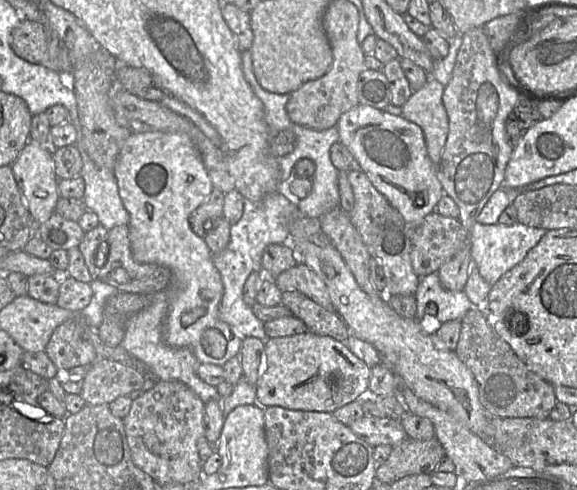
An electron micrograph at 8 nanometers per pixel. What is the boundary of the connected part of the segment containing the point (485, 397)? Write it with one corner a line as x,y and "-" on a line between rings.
472,308
462,317
455,353
473,373
480,402
490,416
538,419
549,417
557,403
554,386
518,358
490,326
483,308

